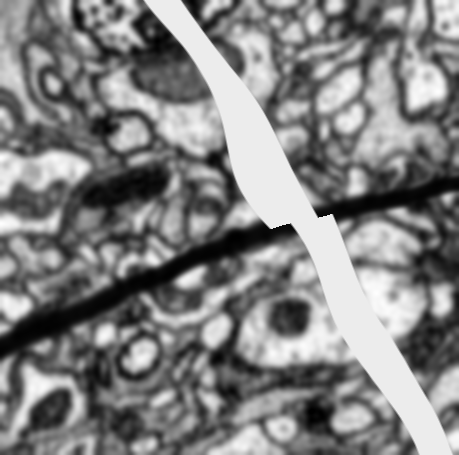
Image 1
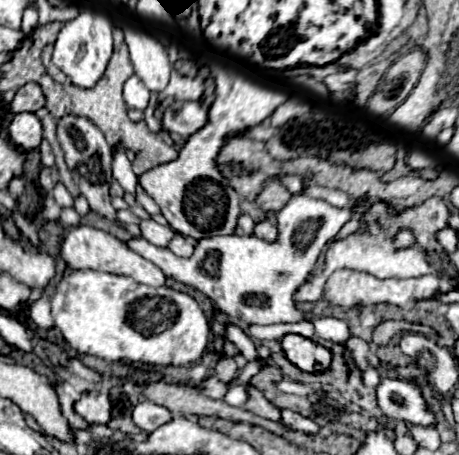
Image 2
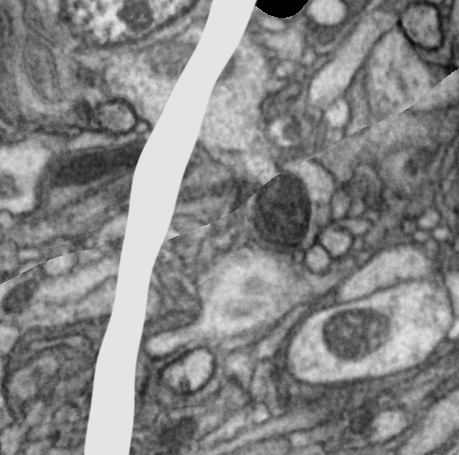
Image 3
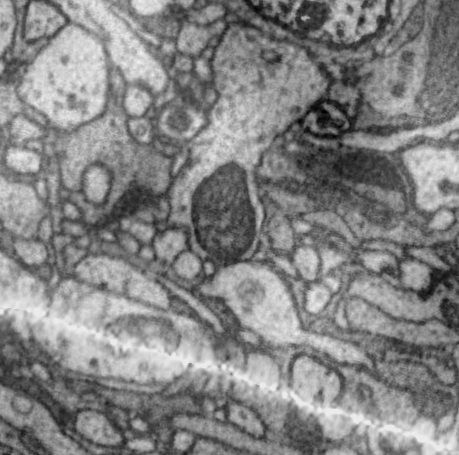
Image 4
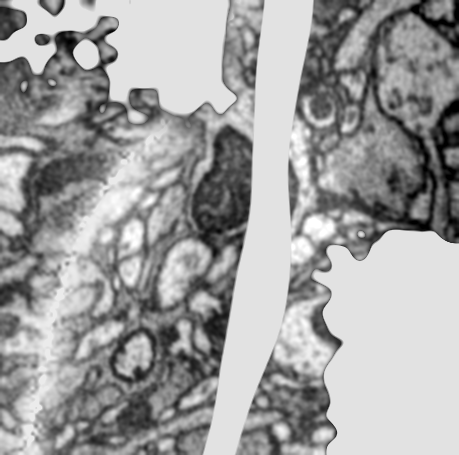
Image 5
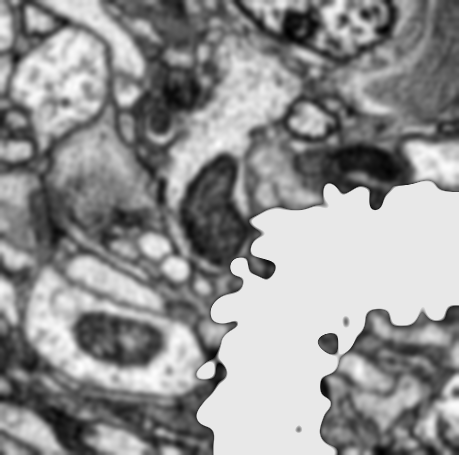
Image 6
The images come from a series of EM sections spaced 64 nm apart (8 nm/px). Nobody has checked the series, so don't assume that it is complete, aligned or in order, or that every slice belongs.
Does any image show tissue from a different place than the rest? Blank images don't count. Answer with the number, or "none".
none

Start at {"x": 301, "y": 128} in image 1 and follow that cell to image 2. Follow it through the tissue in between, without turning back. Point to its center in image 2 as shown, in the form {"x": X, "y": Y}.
{"x": 186, "y": 119}

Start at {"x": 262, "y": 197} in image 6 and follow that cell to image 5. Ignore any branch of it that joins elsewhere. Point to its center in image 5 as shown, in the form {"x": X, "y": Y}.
{"x": 171, "y": 176}

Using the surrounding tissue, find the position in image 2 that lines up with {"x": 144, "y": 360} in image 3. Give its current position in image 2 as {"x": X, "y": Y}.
{"x": 354, "y": 342}

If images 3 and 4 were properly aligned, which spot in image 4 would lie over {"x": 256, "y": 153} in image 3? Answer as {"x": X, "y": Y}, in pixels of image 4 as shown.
{"x": 220, "y": 143}

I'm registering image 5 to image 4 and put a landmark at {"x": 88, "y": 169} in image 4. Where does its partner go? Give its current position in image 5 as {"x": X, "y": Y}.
{"x": 399, "y": 166}

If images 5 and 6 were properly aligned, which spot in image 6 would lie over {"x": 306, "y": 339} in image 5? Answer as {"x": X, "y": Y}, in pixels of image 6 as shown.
{"x": 176, "y": 357}

